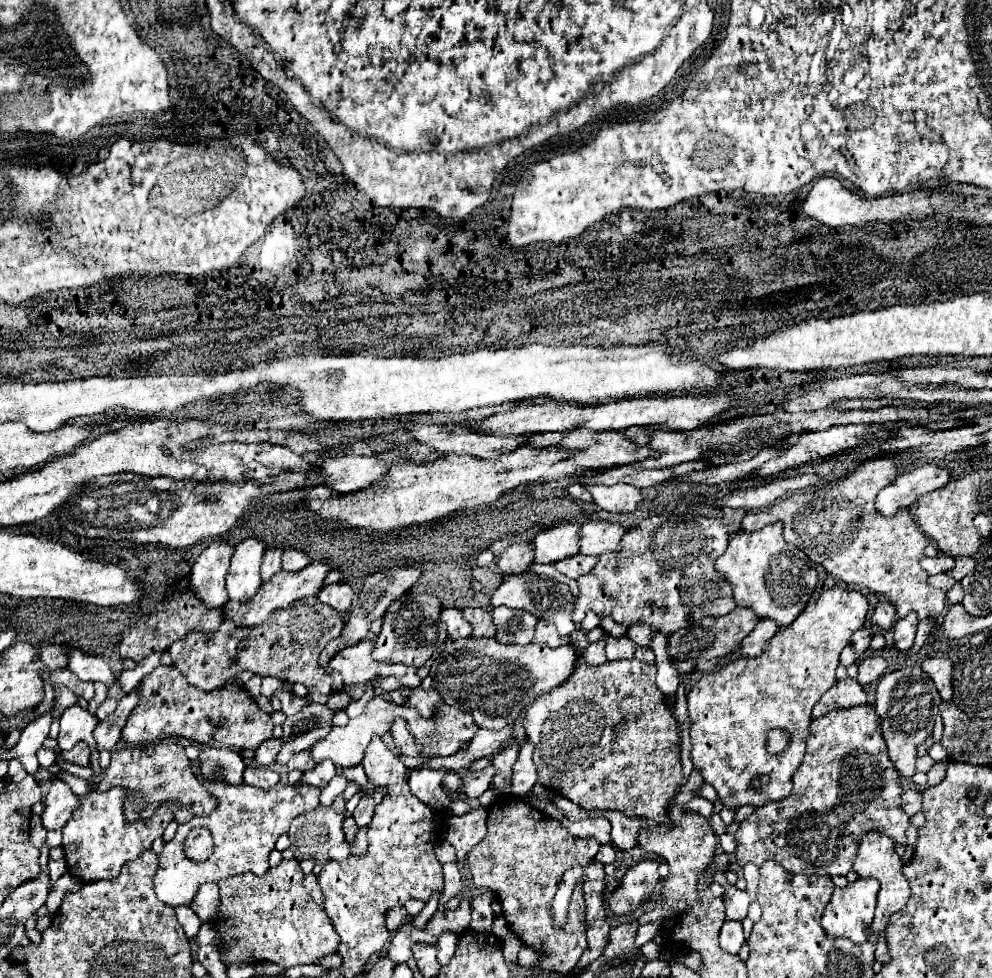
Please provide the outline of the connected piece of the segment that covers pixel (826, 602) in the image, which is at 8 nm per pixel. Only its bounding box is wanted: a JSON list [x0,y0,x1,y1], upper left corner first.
[688,588,868,808]

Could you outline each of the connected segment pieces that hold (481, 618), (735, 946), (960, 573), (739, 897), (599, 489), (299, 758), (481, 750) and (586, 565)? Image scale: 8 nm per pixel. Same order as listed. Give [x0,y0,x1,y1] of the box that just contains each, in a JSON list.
[[464,608,496,638],[718,922,744,954],[947,556,976,581],[718,880,750,920],[588,484,642,512],[286,752,316,772],[468,724,514,758],[554,554,598,580]]

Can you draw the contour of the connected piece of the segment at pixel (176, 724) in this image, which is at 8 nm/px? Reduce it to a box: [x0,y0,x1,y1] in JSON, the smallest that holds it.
[122,666,274,750]

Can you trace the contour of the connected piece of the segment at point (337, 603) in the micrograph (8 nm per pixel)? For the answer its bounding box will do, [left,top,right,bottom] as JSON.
[320,582,354,614]

